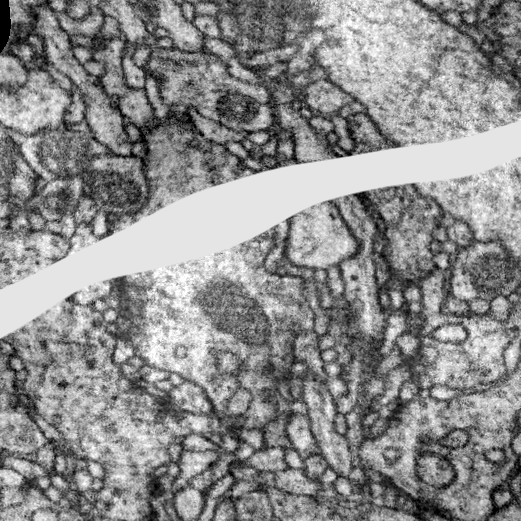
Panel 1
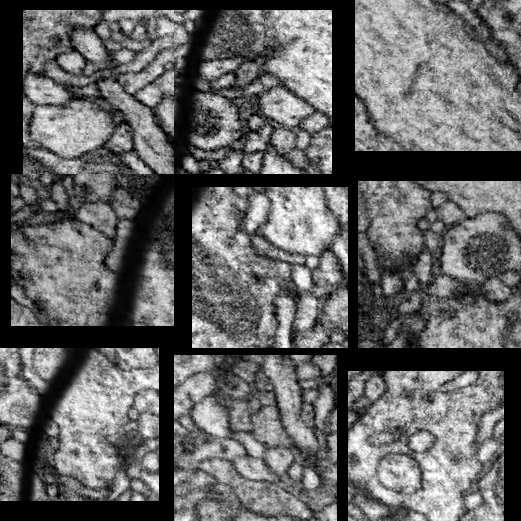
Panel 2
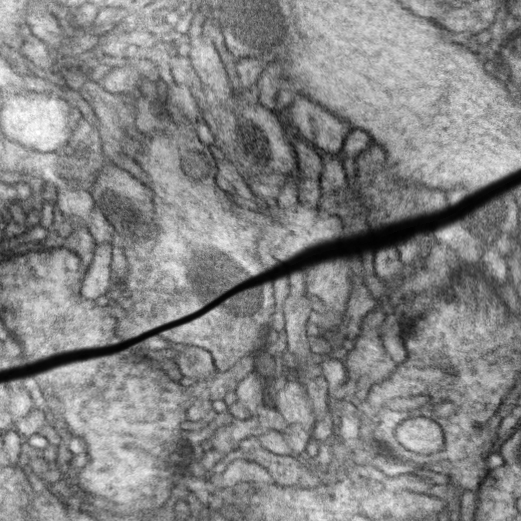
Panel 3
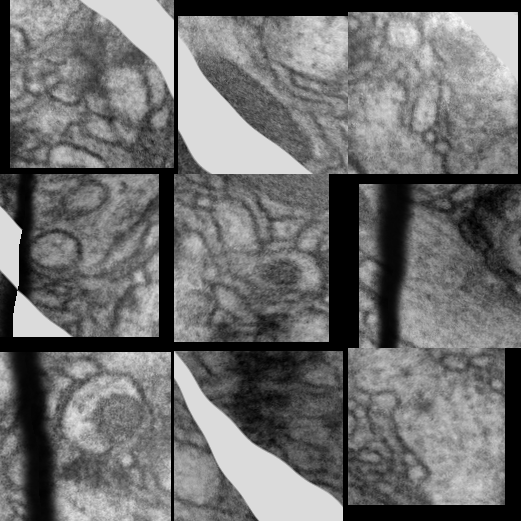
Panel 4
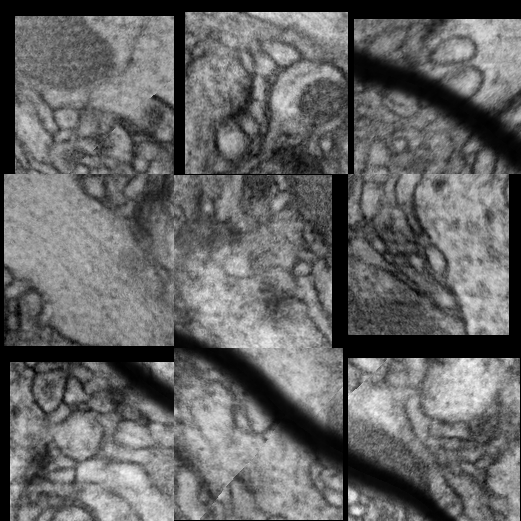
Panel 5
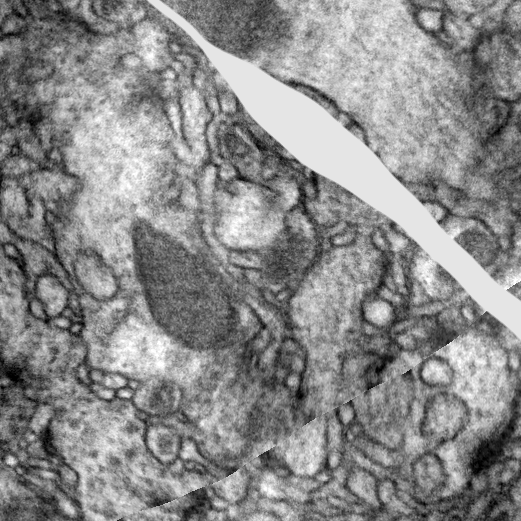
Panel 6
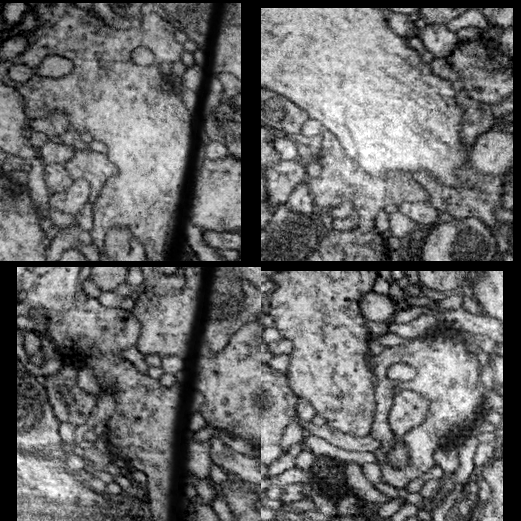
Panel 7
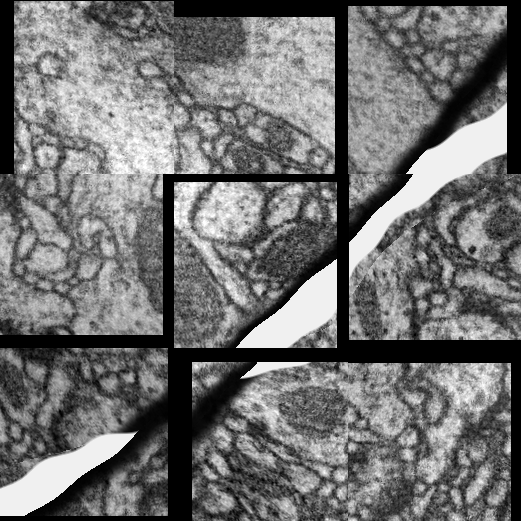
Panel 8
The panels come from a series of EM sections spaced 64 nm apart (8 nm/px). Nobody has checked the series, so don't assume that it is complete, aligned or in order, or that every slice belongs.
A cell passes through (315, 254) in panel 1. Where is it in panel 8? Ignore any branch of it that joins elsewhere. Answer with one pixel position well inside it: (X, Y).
(232, 214)

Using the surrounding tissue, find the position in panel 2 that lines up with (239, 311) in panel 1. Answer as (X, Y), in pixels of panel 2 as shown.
(222, 296)

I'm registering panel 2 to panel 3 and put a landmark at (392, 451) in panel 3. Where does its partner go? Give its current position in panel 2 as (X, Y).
(372, 490)

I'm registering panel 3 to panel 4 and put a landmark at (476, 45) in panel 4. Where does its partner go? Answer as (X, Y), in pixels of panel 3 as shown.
(141, 209)

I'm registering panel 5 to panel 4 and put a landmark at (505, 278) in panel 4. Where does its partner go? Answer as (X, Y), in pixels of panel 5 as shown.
(161, 274)

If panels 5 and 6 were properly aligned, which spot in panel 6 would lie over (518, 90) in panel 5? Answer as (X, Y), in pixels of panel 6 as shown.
(506, 424)

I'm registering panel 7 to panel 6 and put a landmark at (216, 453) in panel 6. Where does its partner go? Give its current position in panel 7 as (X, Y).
(228, 421)

